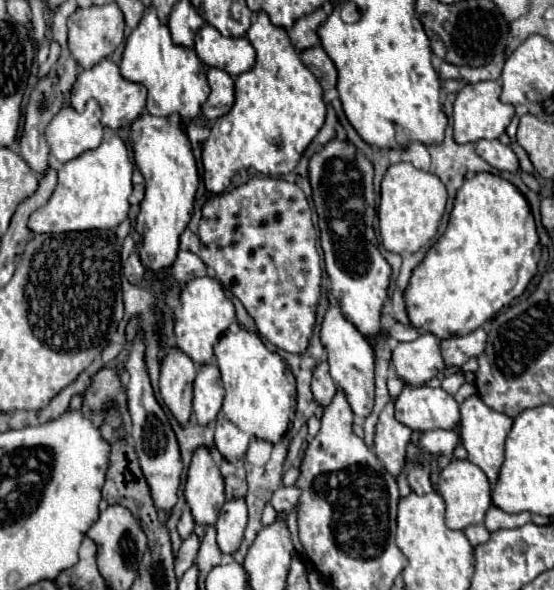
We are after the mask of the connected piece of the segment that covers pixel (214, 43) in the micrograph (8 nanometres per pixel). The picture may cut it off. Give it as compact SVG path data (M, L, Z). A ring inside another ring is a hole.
M204 24L196 34L196 54L206 66L226 70L232 78L254 68L256 50L248 38L226 38L210 24Z

